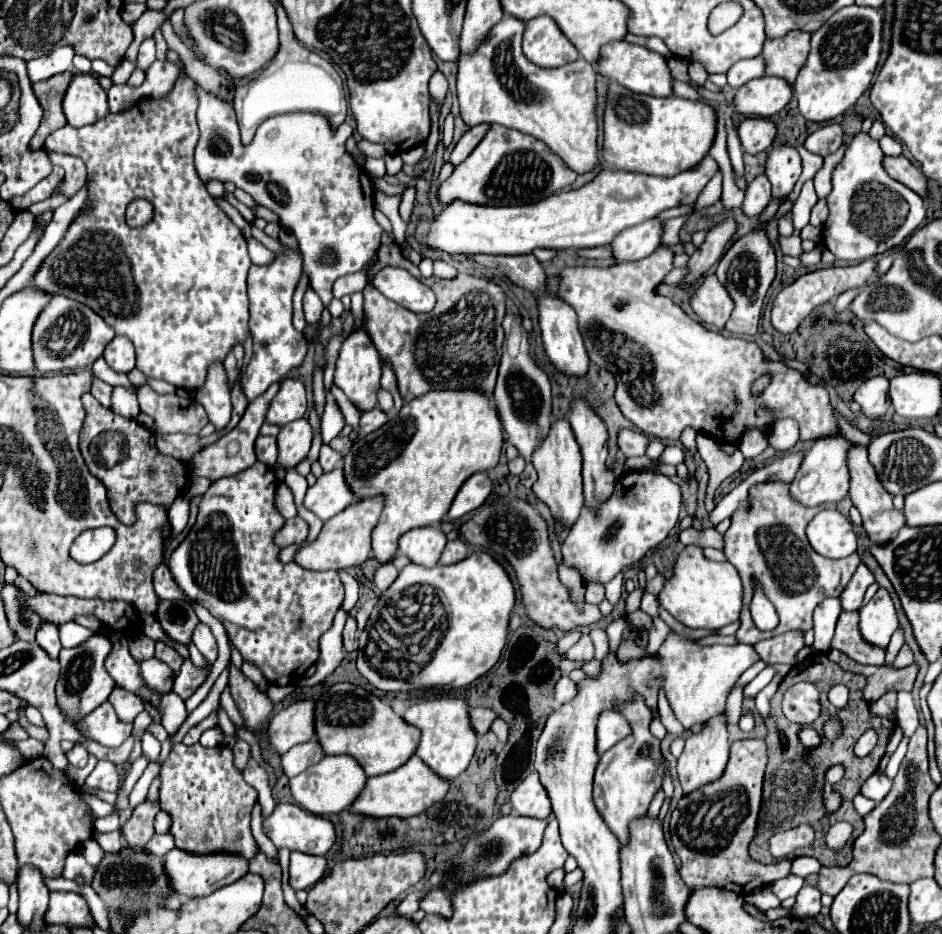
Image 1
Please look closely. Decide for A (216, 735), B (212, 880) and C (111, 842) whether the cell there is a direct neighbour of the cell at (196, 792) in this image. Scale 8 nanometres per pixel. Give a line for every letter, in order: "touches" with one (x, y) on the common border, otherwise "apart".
A: touches (210, 746)
B: touches (211, 852)
C: apart

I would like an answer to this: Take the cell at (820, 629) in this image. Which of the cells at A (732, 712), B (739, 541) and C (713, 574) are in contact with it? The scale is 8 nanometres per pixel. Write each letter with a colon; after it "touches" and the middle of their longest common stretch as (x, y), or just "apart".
A: apart
B: touches (817, 605)
C: apart

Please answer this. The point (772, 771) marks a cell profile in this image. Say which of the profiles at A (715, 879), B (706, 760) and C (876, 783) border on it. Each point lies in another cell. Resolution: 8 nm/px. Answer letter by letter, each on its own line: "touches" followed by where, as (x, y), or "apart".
A: touches (760, 805)
B: apart
C: touches (867, 779)

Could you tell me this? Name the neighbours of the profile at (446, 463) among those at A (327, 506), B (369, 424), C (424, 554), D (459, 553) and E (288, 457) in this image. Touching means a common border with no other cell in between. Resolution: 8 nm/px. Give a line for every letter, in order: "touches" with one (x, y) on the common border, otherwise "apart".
A: touches (347, 482)
B: touches (377, 428)
C: touches (412, 529)
D: apart
E: apart

